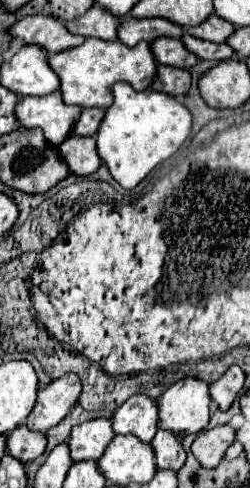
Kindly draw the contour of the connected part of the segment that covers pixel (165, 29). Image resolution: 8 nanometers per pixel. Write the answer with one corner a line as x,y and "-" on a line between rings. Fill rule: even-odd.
126,16
126,20
122,20
122,28
118,28
118,38
120,42
128,44
128,46
136,46
138,42
146,40
152,42
160,36
168,36
168,38
182,38
182,26
164,20
164,18
134,18
134,16

